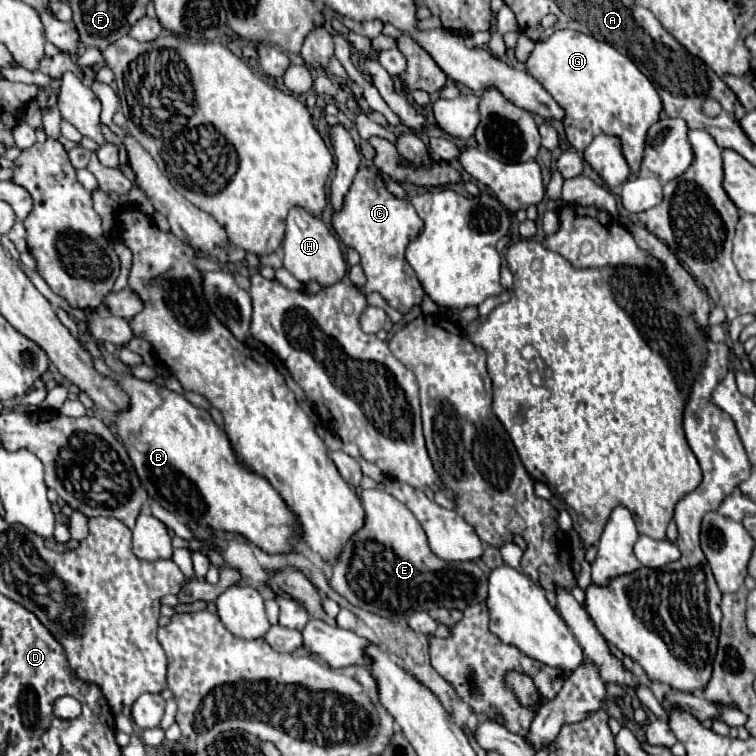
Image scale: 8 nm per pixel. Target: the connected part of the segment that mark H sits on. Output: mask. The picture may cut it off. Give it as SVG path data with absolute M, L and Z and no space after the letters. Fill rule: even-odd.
M293 207L287 215L287 229L283 237L283 267L297 277L301 283L317 281L319 285L327 287L343 279L347 265L335 235L331 235L329 227L323 223L321 217L307 213L303 207Z

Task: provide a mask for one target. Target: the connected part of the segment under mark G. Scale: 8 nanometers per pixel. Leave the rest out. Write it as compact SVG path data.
M561 29L549 39L539 41L525 65L527 73L565 109L565 133L577 151L583 151L601 133L617 135L631 171L639 171L647 129L659 121L661 97L629 57L585 33Z

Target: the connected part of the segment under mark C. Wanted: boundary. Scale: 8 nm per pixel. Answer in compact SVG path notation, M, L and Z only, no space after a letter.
M369 167L359 169L349 193L345 195L343 211L333 215L333 229L347 247L353 247L361 255L361 267L367 275L365 293L381 293L387 305L403 315L413 305L421 303L423 287L415 277L415 271L407 267L405 247L421 233L423 221L409 199L395 197L387 189L385 179L377 171Z

